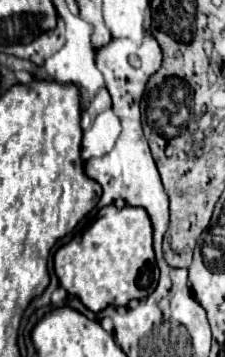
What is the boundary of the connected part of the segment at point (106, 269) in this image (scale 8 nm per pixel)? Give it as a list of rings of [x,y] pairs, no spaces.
[[[133,206],[105,208],[103,216],[99,216],[83,234],[55,252],[53,262],[59,284],[95,314],[107,306],[127,306],[131,300],[147,298],[155,292],[159,280],[151,220],[143,208]]]

